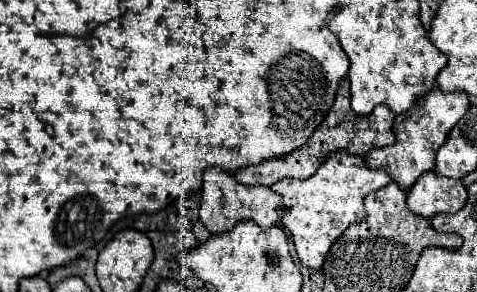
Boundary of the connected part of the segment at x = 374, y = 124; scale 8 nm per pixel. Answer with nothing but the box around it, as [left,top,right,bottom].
[236,77,396,185]

